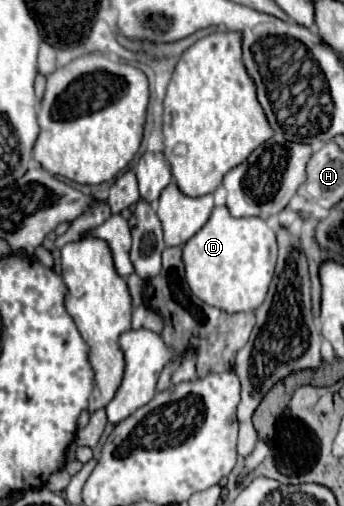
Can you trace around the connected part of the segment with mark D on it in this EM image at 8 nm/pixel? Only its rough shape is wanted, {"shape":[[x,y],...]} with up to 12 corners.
{"shape":[[217,206],[183,246],[191,292],[253,312],[277,260],[263,218]]}

